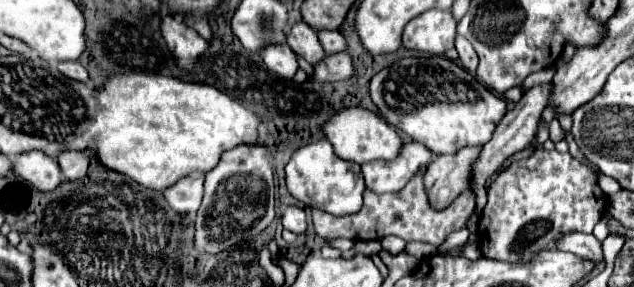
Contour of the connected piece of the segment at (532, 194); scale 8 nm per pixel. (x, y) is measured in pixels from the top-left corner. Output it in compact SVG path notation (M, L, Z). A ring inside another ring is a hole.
M540 148L540 150L536 150L528 160L512 162L512 164L510 164L504 172L500 172L500 174L496 176L496 180L490 184L490 188L488 188L488 204L486 204L486 208L484 208L484 212L482 212L480 222L478 222L478 236L480 236L482 254L488 256L488 258L494 258L494 260L502 260L502 262L530 262L530 258L532 258L534 254L538 254L540 250L552 248L554 242L556 242L562 234L568 234L570 230L578 230L578 232L590 234L590 232L594 230L594 226L598 224L598 220L602 218L604 210L606 210L606 194L604 194L602 188L598 186L598 170L596 170L592 164L582 164L582 162L578 162L574 156L570 156L570 154L560 154L558 150L548 152L548 150Z

